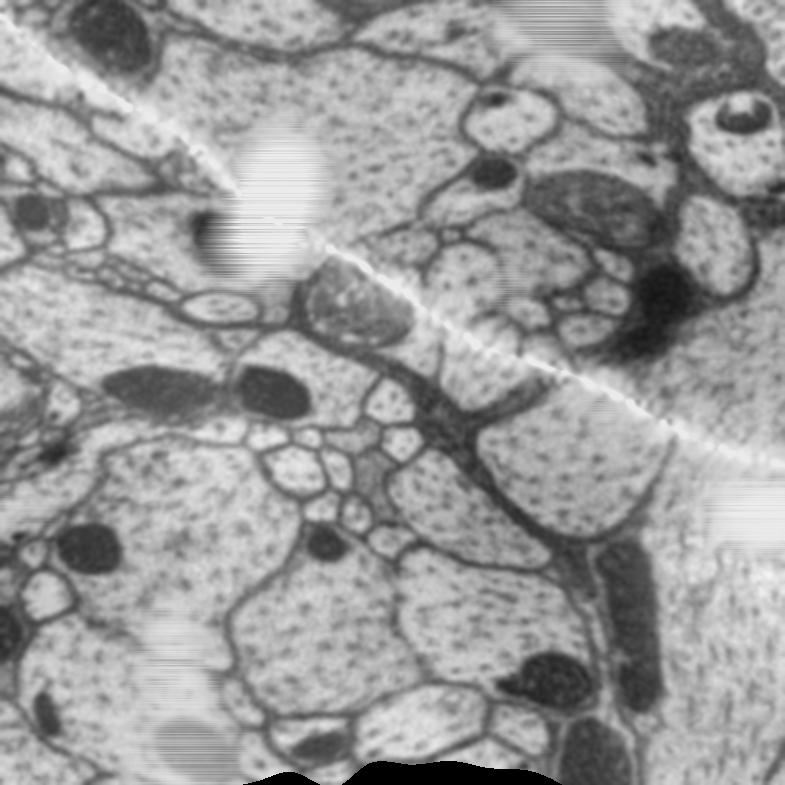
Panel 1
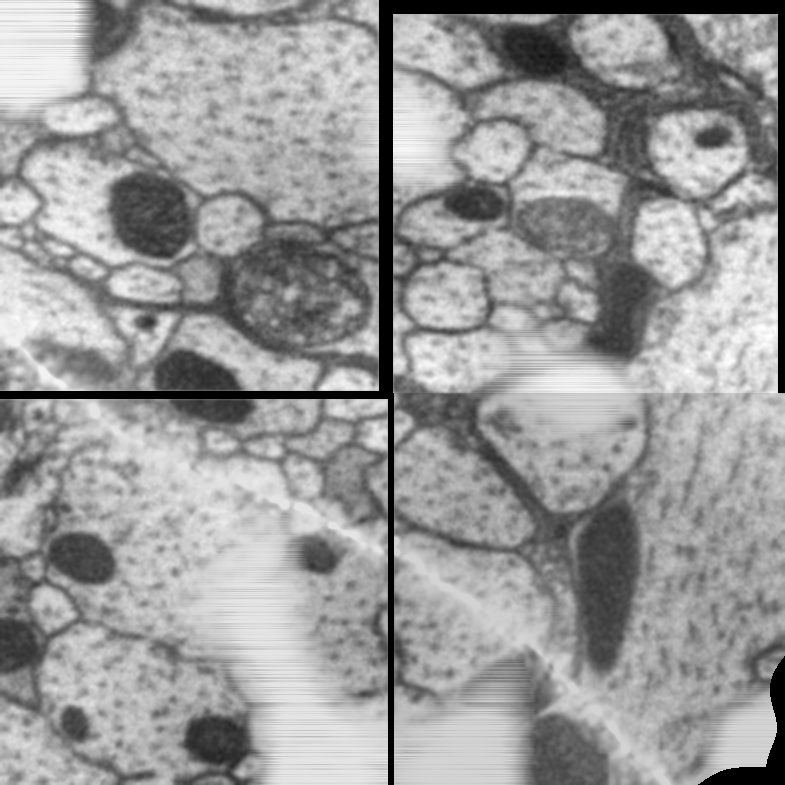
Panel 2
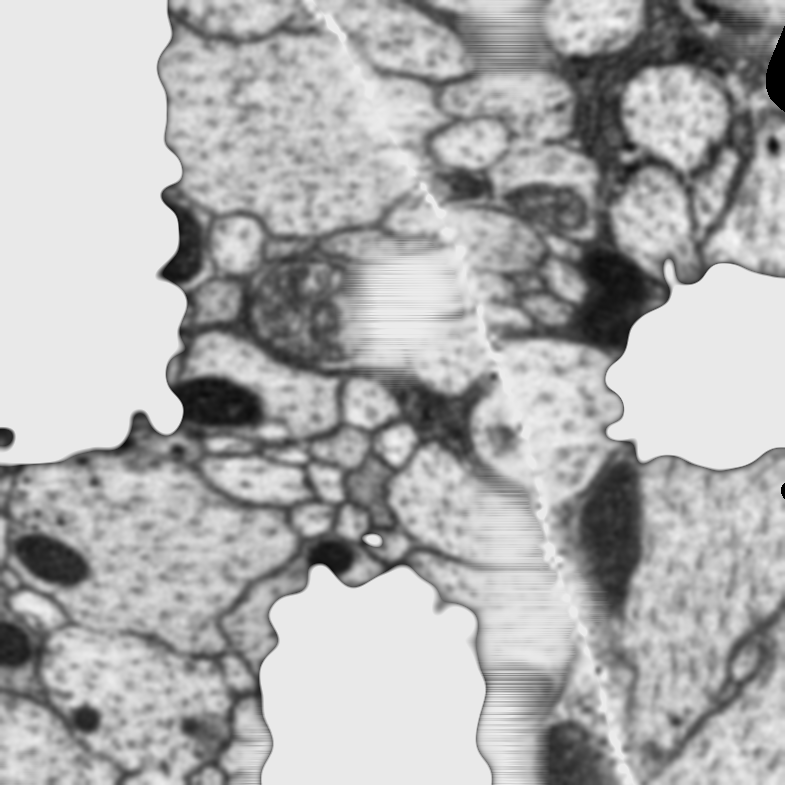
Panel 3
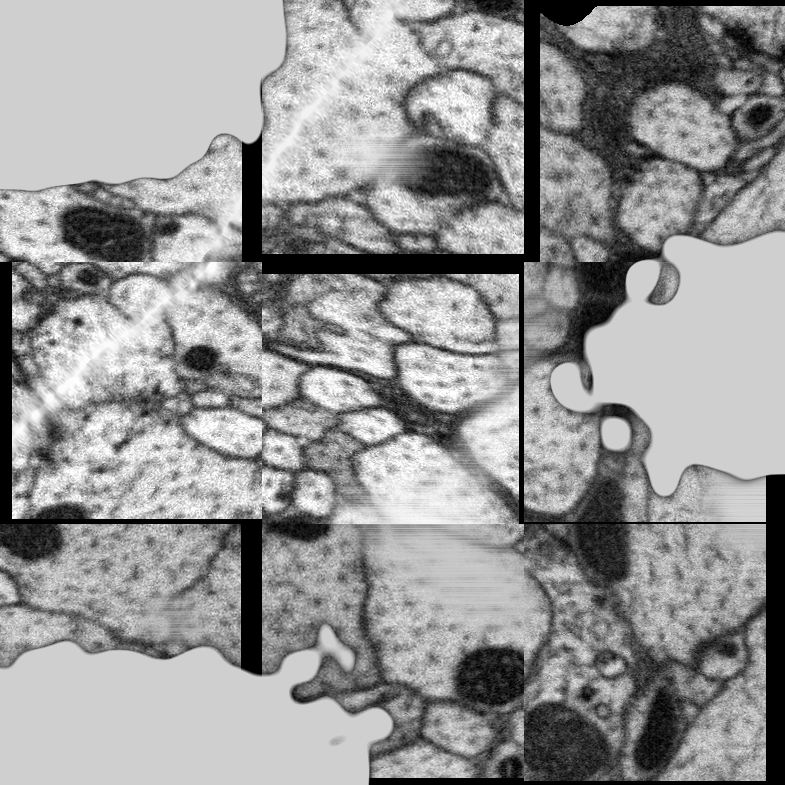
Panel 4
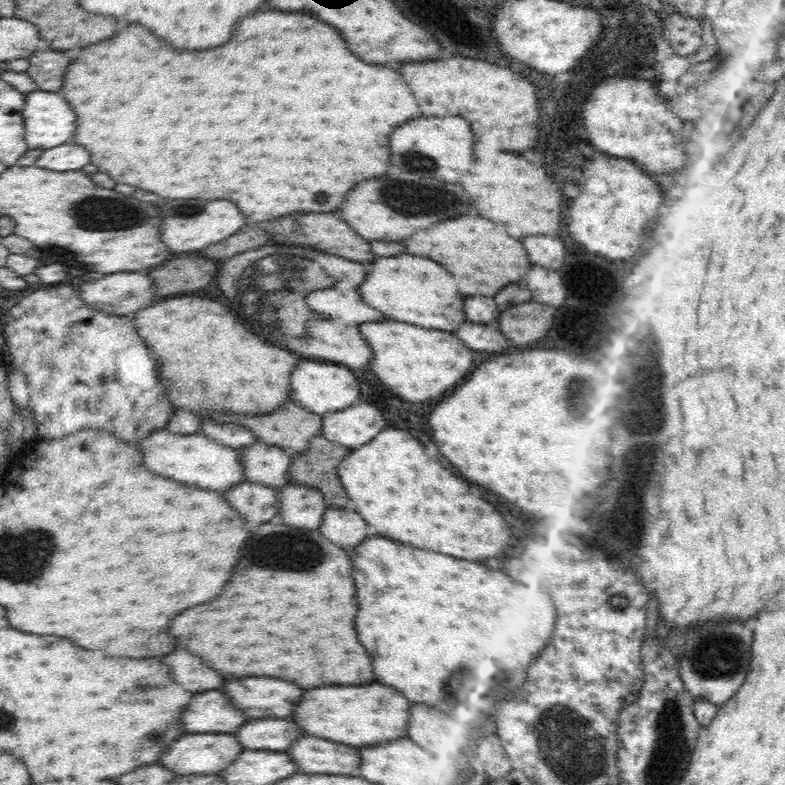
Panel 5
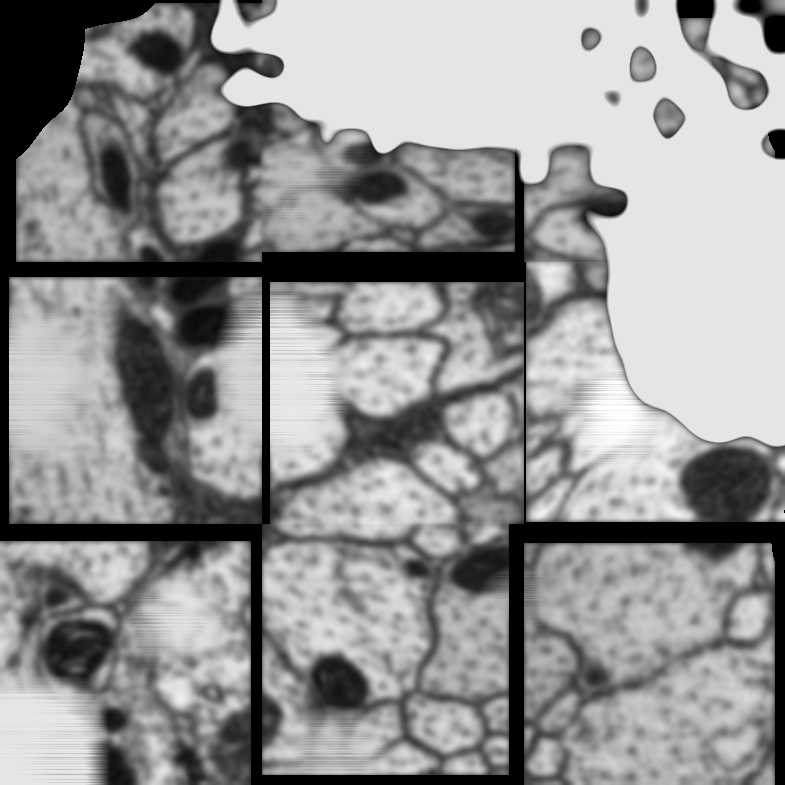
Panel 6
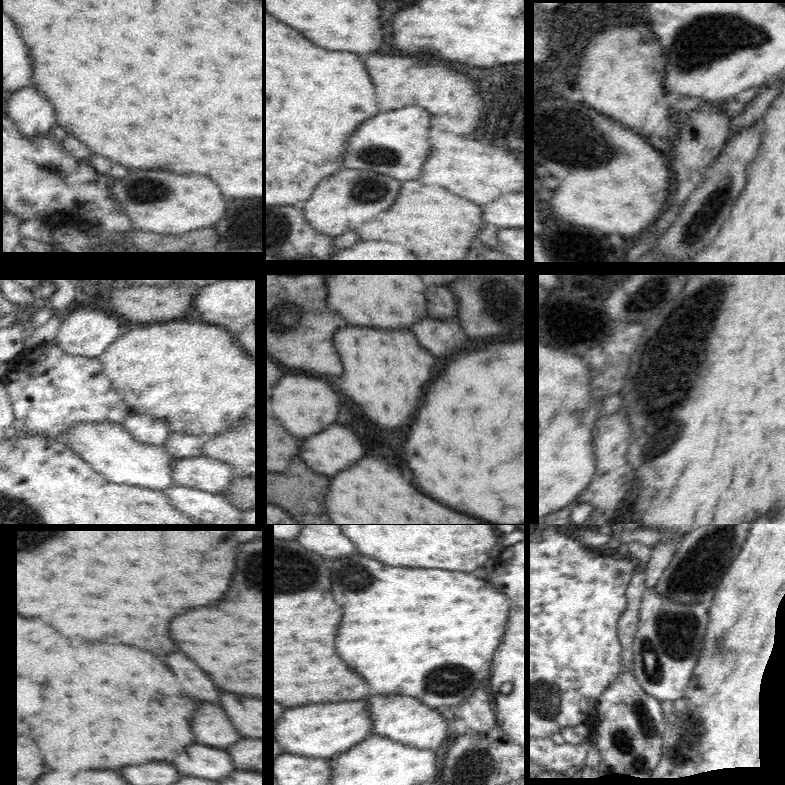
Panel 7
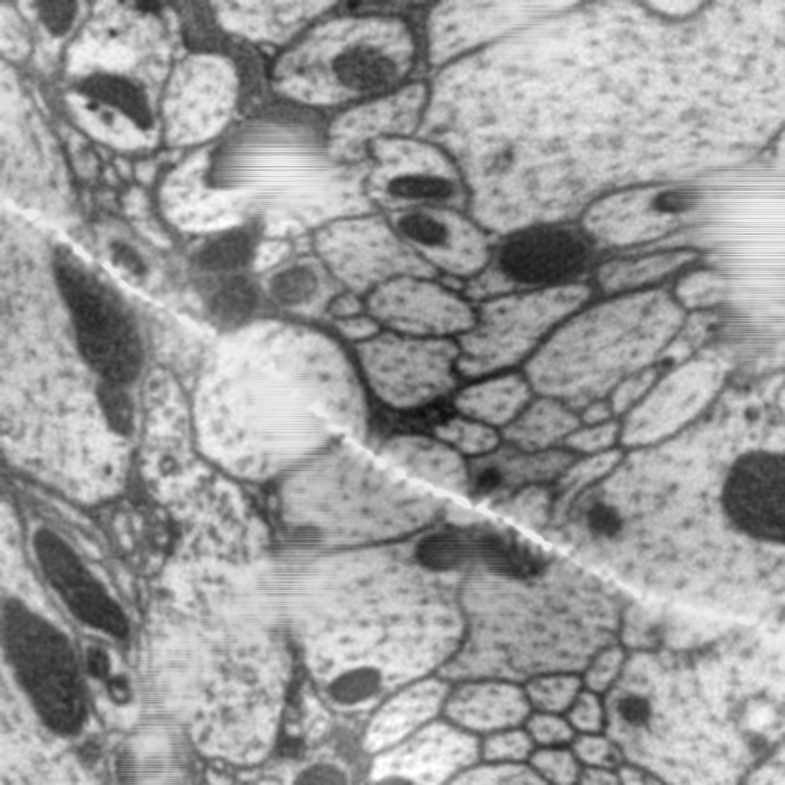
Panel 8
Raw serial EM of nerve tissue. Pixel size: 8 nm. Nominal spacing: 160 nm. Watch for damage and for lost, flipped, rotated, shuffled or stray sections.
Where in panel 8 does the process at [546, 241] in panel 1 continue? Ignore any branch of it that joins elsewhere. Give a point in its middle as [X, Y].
[356, 251]

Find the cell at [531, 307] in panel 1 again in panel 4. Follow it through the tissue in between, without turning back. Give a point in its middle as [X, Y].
[511, 336]

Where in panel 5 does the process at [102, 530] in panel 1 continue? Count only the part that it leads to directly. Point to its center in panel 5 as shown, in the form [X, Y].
[125, 562]

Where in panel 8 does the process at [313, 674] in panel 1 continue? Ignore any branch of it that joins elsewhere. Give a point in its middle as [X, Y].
[522, 627]

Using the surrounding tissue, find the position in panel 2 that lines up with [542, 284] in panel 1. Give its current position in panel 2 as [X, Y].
[540, 301]

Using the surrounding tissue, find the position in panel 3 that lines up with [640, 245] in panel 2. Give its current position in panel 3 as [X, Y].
[643, 245]

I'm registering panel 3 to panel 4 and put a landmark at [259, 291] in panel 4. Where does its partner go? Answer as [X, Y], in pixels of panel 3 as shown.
[265, 321]

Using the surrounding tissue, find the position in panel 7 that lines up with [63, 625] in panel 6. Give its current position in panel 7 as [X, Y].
[694, 606]

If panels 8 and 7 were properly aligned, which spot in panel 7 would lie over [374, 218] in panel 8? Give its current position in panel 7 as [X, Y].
[400, 189]

